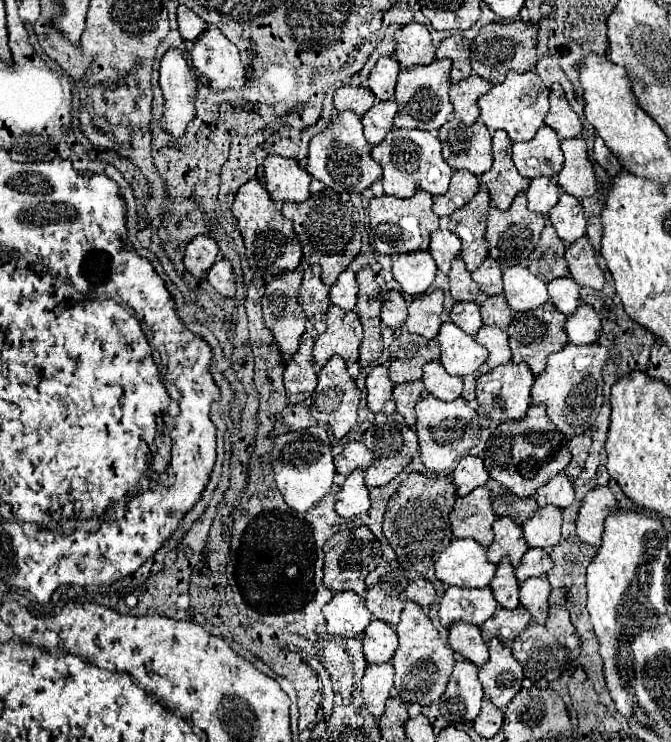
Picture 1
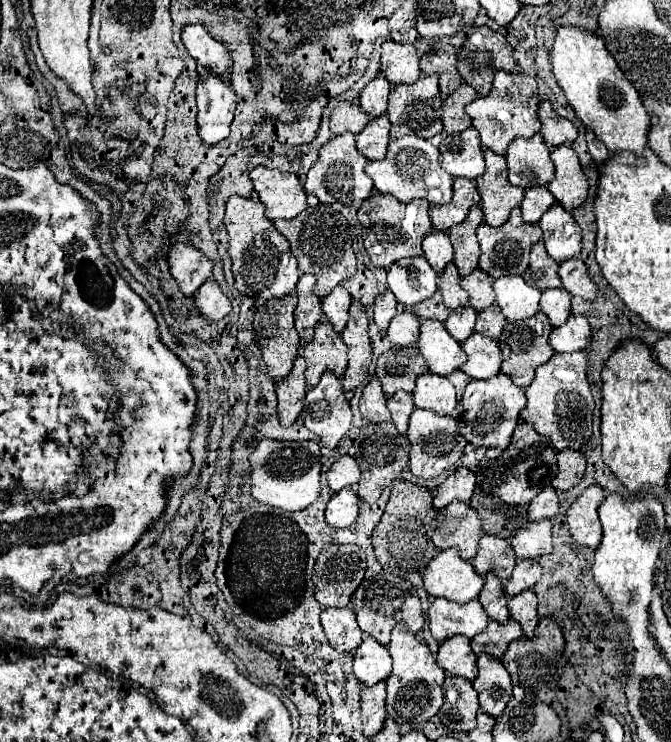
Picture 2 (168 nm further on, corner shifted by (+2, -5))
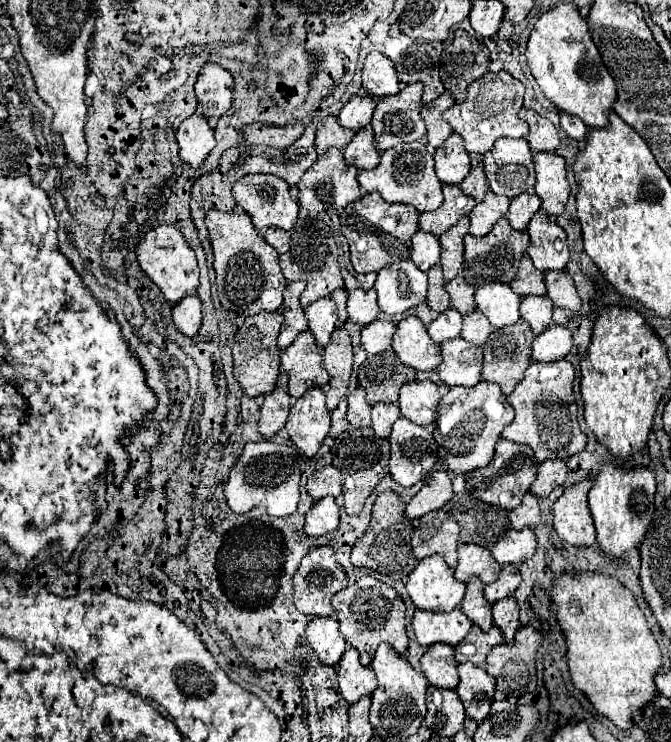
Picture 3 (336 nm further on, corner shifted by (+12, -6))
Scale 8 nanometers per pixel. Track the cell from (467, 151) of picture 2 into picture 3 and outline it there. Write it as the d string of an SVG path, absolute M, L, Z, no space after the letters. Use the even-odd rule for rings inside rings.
M452 134L434 154L436 174L442 184L460 184L470 172L470 154L464 148L460 134Z

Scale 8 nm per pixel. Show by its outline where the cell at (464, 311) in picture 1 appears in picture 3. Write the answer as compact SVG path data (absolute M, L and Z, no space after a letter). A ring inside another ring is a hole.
M448 308L444 314L438 314L438 318L428 326L430 338L438 344L460 336L460 330L462 330L462 314L456 312L456 308Z

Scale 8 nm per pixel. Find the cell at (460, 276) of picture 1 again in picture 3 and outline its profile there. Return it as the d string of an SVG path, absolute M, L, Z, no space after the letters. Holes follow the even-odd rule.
M436 264L428 270L428 306L436 312L444 312L450 306L450 296L444 290L444 276L442 276L442 266Z

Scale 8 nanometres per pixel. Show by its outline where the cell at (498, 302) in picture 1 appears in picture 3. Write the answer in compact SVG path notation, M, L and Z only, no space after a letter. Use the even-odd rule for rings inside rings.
M474 310L472 314L464 316L464 328L462 328L462 338L464 340L482 346L488 338L490 330L492 330L492 326L488 324L488 318L482 312Z

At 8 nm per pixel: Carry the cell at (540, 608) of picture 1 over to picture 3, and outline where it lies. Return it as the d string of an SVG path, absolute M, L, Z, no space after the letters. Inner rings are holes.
M508 596L504 600L498 600L496 606L492 604L492 616L496 626L504 632L504 640L512 642L516 630L522 626L520 622L520 606L514 596Z

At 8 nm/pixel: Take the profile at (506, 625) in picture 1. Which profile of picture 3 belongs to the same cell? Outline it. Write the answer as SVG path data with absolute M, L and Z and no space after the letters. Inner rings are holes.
M472 626L468 636L462 640L462 644L456 646L456 662L460 662L460 664L472 662L474 666L484 666L490 648L494 648L496 644L502 644L502 642L504 642L504 638L502 638L500 628L492 626L490 632L480 632L480 628Z

